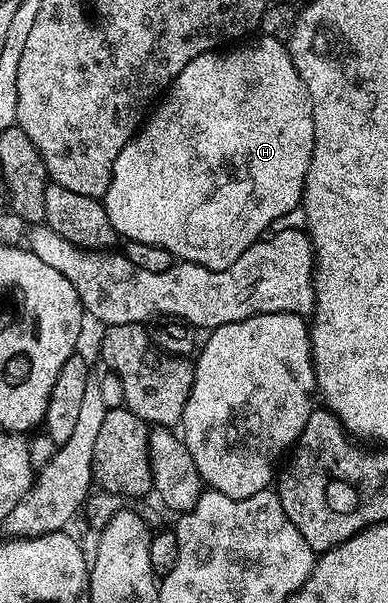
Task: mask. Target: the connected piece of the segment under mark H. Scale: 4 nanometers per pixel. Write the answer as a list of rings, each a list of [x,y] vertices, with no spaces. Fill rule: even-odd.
[[[261,35],[259,39],[253,44],[241,43],[227,50],[204,52],[198,58],[191,60],[172,81],[163,99],[155,105],[156,113],[154,113],[154,108],[143,127],[124,147],[122,154],[118,154],[114,162],[110,190],[102,198],[104,209],[114,226],[117,237],[125,241],[137,240],[138,242],[150,242],[154,246],[162,246],[170,250],[170,254],[177,261],[200,264],[203,268],[217,272],[238,262],[238,258],[242,258],[247,248],[261,239],[275,225],[277,218],[301,207],[304,179],[308,173],[310,158],[314,150],[312,105],[308,103],[308,91],[294,66],[287,43],[277,40],[274,36]]]

